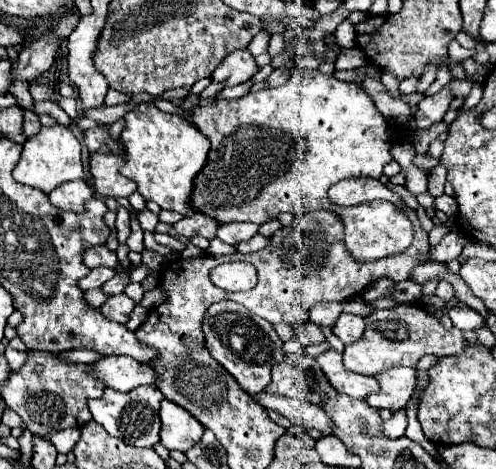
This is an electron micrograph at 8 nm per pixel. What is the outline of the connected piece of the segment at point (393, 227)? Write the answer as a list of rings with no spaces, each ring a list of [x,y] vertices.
[[[370,201],[356,207],[340,207],[336,213],[344,223],[344,245],[354,261],[376,261],[382,257],[390,257],[408,249],[414,237],[414,229],[402,209],[392,205],[390,201]]]

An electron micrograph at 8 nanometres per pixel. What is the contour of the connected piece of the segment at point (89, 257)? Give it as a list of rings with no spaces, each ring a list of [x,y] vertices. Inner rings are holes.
[[[96,245],[96,247],[84,249],[84,251],[82,251],[82,261],[84,261],[90,269],[100,267],[100,265],[104,265],[104,267],[116,267],[116,265],[118,265],[116,253],[108,251],[106,245],[102,245],[102,247]]]

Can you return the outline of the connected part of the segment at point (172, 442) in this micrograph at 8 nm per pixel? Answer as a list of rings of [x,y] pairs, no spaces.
[[[164,399],[160,407],[160,419],[162,419],[162,431],[160,431],[160,443],[166,449],[176,451],[188,451],[194,443],[200,441],[204,427],[198,423],[186,409],[174,405],[172,401]]]

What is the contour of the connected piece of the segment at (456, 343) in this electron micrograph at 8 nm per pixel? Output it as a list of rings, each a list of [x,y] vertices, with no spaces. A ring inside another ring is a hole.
[[[402,303],[394,309],[382,309],[382,311],[374,311],[372,315],[368,315],[368,325],[366,325],[364,335],[358,341],[346,345],[346,349],[344,349],[344,365],[348,371],[360,373],[360,375],[374,375],[374,373],[388,371],[388,369],[400,367],[400,365],[416,367],[418,361],[428,353],[446,357],[446,355],[456,355],[462,349],[464,349],[462,331],[458,331],[458,329],[446,331],[436,317],[428,315],[416,303]],[[378,313],[390,313],[390,339],[384,337],[382,331],[372,327],[374,317]]]

